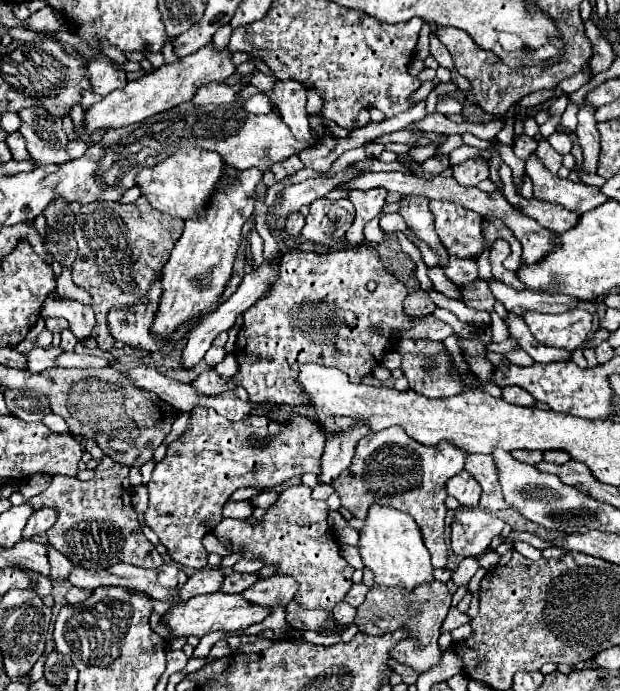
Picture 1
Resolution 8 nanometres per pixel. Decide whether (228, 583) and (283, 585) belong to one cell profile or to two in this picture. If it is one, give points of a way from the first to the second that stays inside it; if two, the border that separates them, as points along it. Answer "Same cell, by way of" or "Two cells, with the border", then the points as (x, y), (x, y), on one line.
Two cells, with the border (240, 594), (244, 589), (247, 589), (249, 588), (249, 586), (255, 584), (255, 582), (257, 582), (258, 579)

